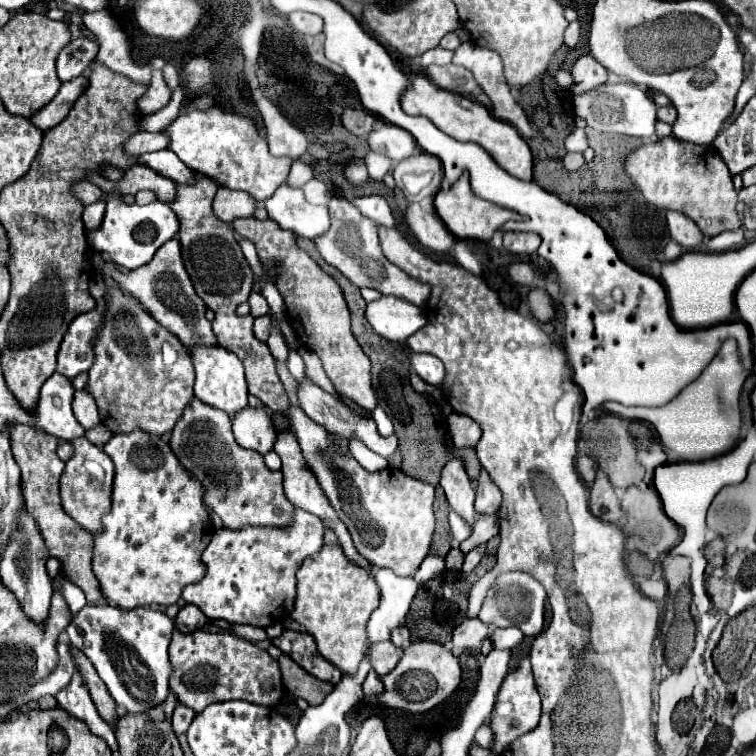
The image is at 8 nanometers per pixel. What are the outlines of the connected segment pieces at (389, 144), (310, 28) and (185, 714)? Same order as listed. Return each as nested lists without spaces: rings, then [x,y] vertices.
[[[383,119],[377,121],[377,125],[373,127],[373,131],[367,137],[367,143],[369,143],[371,151],[385,155],[393,161],[401,161],[401,159],[413,155],[417,149],[417,143],[413,141],[413,135],[409,131],[405,131],[397,125],[391,125]]]
[[[291,13],[289,21],[291,21],[293,29],[303,33],[303,35],[315,37],[315,35],[323,33],[323,21],[317,15],[311,15],[311,13]]]
[[[177,705],[175,711],[173,711],[173,731],[175,731],[177,735],[179,735],[179,733],[185,733],[185,731],[189,729],[193,717],[195,717],[195,711],[193,711],[193,709],[189,709],[189,707],[185,707],[185,705]]]

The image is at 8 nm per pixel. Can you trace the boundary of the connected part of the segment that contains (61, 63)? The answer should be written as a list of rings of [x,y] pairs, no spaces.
[[[85,35],[73,39],[57,57],[57,75],[61,81],[79,77],[97,55],[97,43]]]

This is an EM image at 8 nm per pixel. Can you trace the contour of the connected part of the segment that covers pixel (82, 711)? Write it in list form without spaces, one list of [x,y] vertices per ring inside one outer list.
[[[79,673],[73,675],[73,681],[65,689],[61,689],[55,699],[57,699],[61,709],[65,709],[69,715],[73,715],[79,721],[83,721],[93,735],[101,737],[109,745],[109,749],[113,753],[117,753],[115,731],[103,717],[99,717],[99,713],[97,713],[97,709],[95,709],[95,705],[91,701],[89,691],[83,685],[83,679],[81,679]]]

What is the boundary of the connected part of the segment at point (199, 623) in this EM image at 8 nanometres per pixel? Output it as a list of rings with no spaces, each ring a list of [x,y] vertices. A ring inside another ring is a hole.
[[[185,605],[175,617],[175,627],[183,633],[193,633],[193,631],[205,627],[207,623],[209,623],[209,619],[201,613],[201,609],[197,609],[193,605]]]

